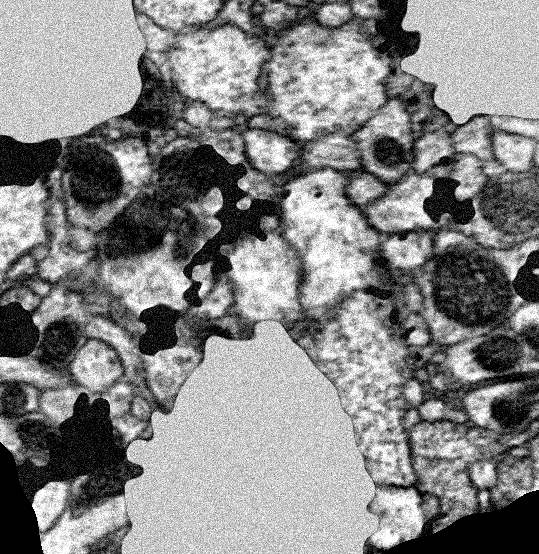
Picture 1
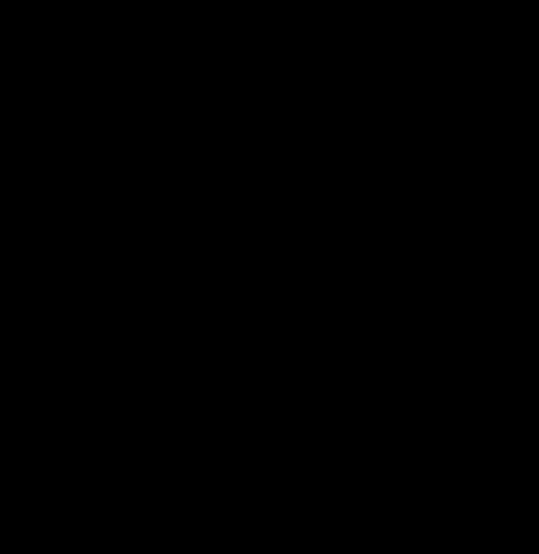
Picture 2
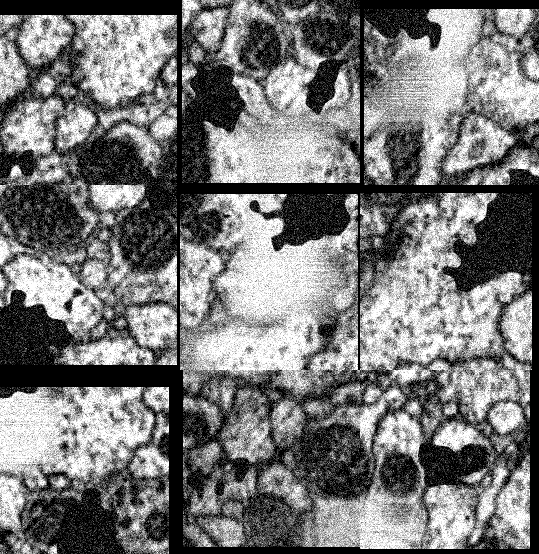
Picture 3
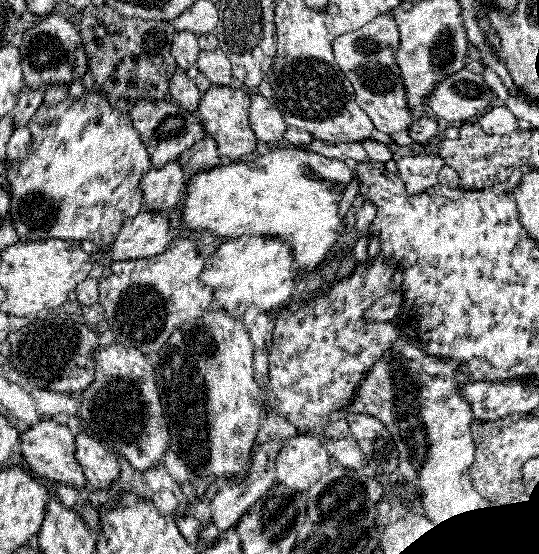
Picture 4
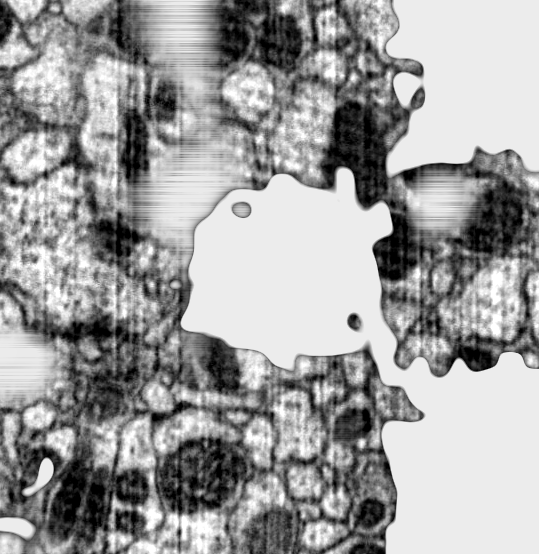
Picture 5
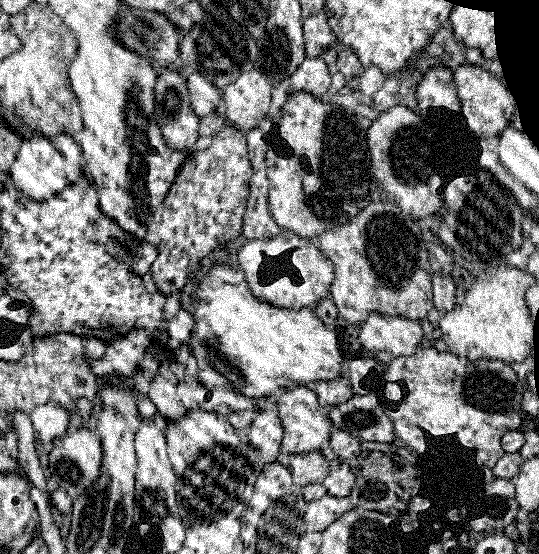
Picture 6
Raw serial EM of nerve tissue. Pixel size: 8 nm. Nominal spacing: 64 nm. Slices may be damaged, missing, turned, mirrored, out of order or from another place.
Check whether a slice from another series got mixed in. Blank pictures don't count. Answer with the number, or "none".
none

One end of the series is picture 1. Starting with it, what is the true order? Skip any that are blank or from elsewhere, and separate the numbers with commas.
1, 3, 4, 6, 5

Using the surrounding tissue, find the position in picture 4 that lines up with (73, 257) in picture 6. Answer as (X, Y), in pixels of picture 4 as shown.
(488, 302)

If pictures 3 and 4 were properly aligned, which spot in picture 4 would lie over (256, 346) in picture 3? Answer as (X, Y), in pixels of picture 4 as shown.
(257, 207)

